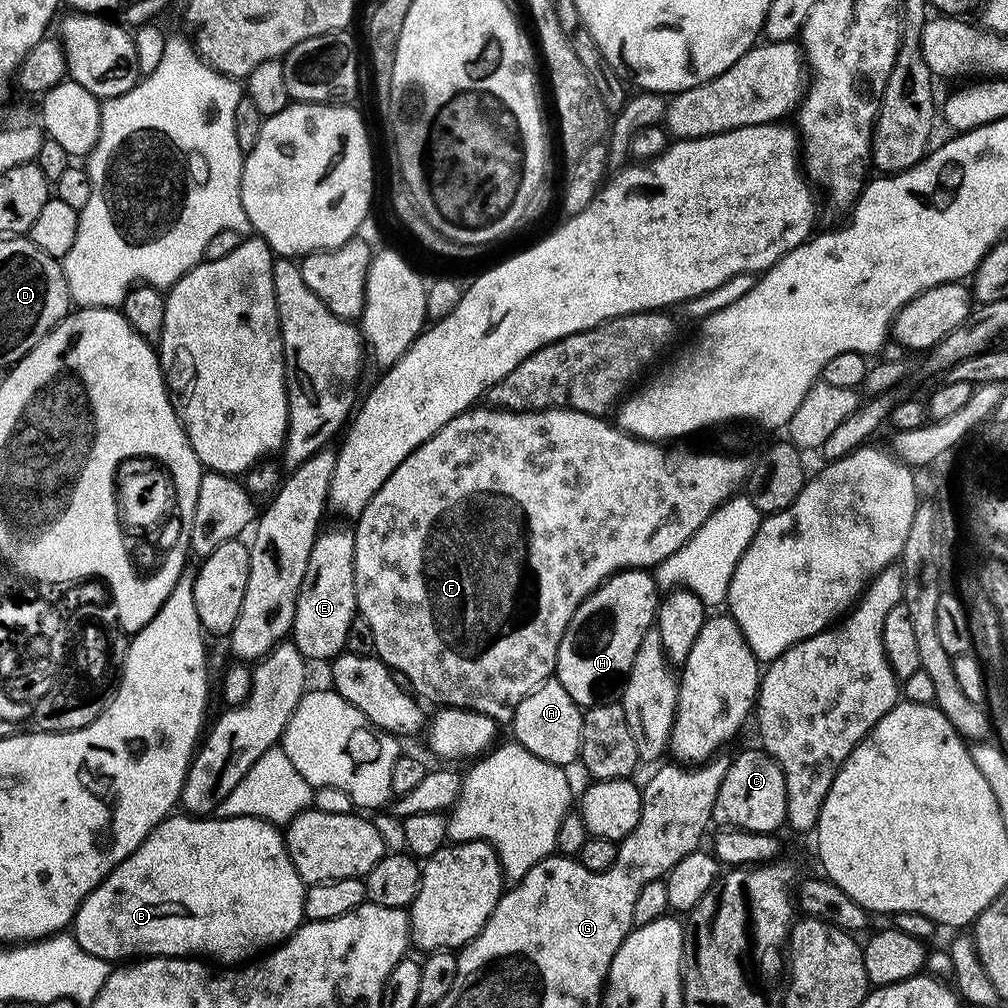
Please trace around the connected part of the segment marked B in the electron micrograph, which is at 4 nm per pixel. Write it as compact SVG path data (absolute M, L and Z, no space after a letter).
M173 814L157 826L97 888L81 902L80 909L76 911L74 935L78 946L82 946L84 952L89 952L109 962L115 962L115 960L120 960L116 962L128 962L133 958L147 958L150 956L182 956L185 958L211 958L213 961L223 962L228 966L236 966L241 962L248 962L253 958L259 957L265 950L271 950L275 948L277 944L283 944L295 928L305 923L305 891L306 885L304 881L301 880L298 870L294 870L294 862L290 862L290 854L286 850L281 829L277 827L277 825L269 824L267 820L259 820L253 816L193 818L188 814Z

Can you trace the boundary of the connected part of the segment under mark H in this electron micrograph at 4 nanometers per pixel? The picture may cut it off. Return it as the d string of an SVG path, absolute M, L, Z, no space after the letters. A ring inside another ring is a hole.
M626 568L622 572L612 573L580 603L578 610L574 610L574 618L570 618L570 626L566 626L566 634L562 634L562 642L558 646L554 676L581 709L616 702L623 697L624 683L634 666L634 654L638 654L642 638L646 638L656 623L656 610L660 607L661 599L655 575L651 571Z

